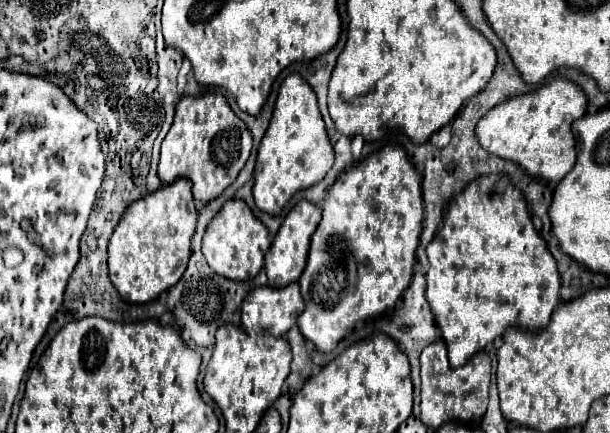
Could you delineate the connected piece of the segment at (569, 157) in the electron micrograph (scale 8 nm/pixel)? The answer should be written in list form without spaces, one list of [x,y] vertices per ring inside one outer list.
[[[556,77],[534,93],[512,97],[488,111],[476,125],[476,137],[488,153],[516,161],[528,175],[560,181],[576,163],[576,141],[570,125],[586,113],[586,107],[584,91],[570,79]]]

